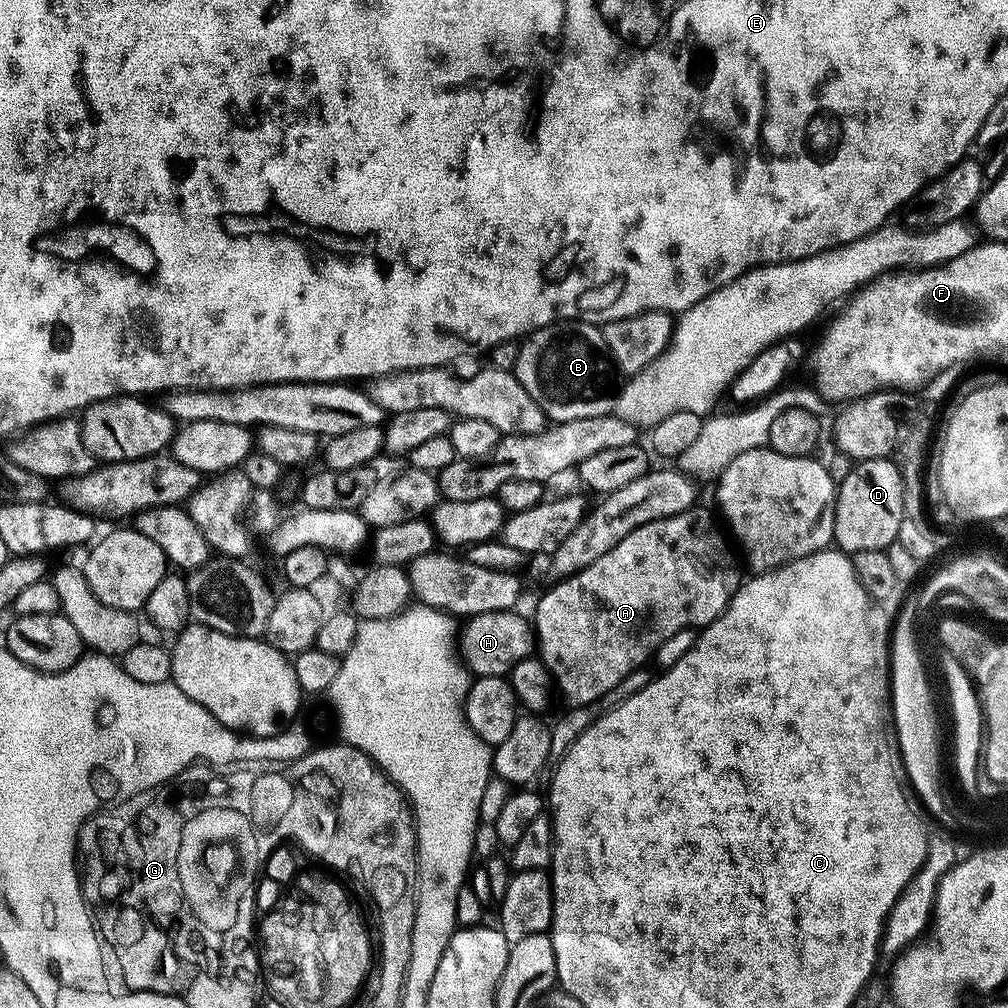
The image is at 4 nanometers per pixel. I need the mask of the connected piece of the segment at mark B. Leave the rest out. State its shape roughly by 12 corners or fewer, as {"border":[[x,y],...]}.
{"border":[[603,331],[528,333],[514,374],[552,422],[609,415],[617,373]]}

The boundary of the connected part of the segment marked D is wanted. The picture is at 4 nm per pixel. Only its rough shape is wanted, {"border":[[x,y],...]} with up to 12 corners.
{"border":[[891,459],[862,460],[836,490],[834,544],[886,550],[904,520]]}

